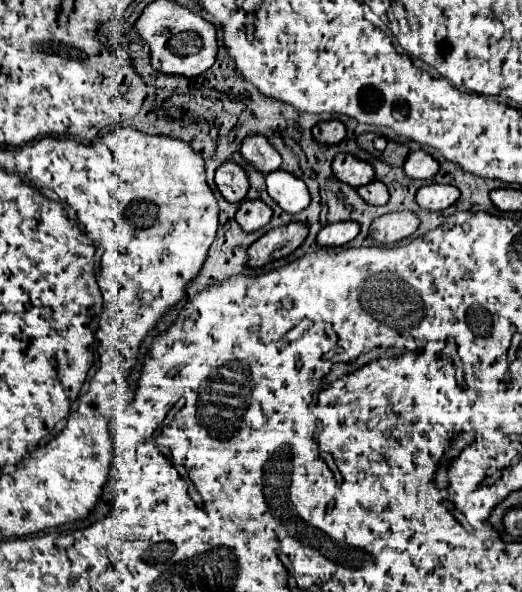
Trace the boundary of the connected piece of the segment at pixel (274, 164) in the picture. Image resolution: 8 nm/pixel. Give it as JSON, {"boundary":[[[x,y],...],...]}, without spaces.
{"boundary":[[[248,134],[242,142],[240,152],[250,164],[254,164],[264,174],[278,170],[280,162],[282,162],[280,154],[274,150],[274,146],[268,142],[268,138],[262,134]]]}

